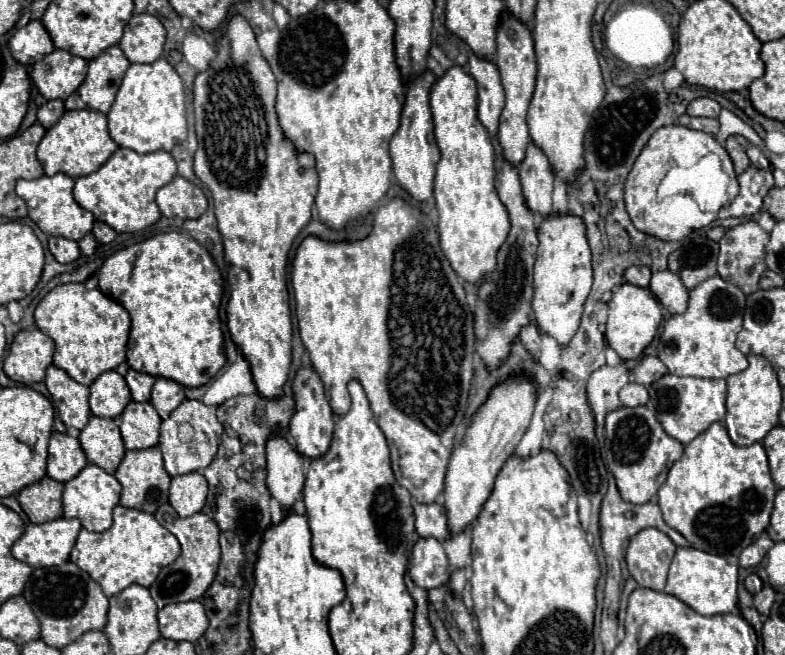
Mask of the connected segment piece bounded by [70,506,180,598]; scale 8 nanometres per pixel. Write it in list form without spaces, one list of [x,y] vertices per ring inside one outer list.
[[[116,506],[114,508],[114,524],[104,532],[88,532],[86,528],[80,530],[76,546],[70,554],[70,560],[80,566],[84,572],[92,576],[102,588],[102,592],[110,598],[130,584],[150,586],[158,572],[172,564],[180,556],[180,542],[174,534],[170,534],[152,514]]]

